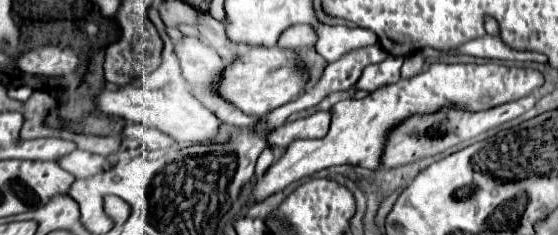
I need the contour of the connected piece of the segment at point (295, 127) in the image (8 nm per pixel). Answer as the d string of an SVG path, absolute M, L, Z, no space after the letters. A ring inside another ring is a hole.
M315 112L309 118L301 118L295 122L285 122L283 126L275 128L269 134L269 144L275 148L287 148L293 140L303 138L323 138L329 131L331 114L329 112Z

